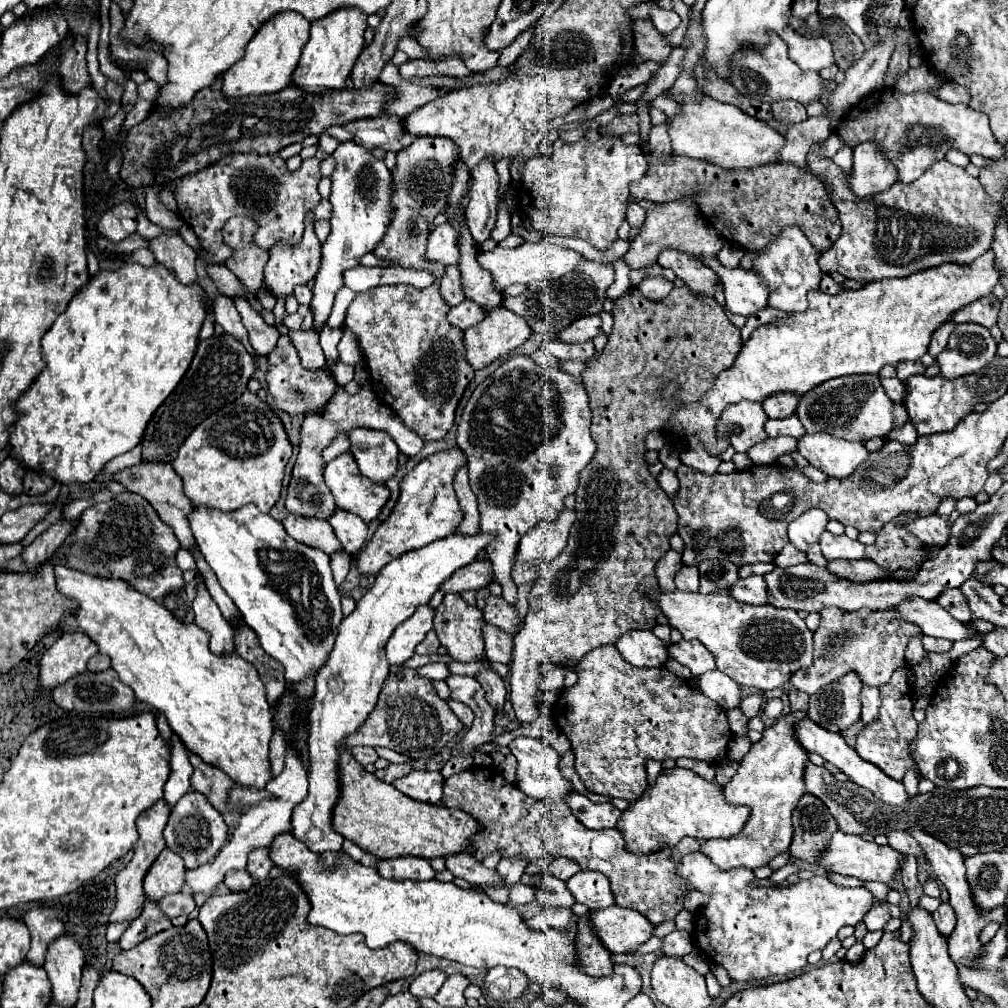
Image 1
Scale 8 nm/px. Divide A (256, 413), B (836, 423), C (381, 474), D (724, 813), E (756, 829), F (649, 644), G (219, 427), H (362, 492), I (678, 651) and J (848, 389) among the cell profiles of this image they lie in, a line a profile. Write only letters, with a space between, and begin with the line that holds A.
A G
B J
C
D
E
F
H
I

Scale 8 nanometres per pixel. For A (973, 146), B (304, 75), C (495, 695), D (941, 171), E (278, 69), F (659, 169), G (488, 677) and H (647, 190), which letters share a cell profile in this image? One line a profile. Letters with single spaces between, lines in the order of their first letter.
A
B
C G
D
E
F H

